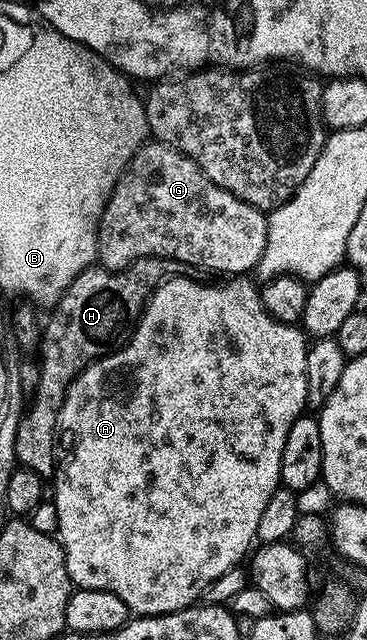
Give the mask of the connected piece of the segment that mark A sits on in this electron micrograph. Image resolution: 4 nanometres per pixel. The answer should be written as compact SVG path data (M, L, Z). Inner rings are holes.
M169 277L152 292L132 338L119 351L87 367L69 385L60 410L58 447L68 456L65 459L63 456L54 475L54 502L58 509L58 542L64 549L68 578L77 588L102 589L122 597L129 612L136 617L169 615L193 606L215 579L237 566L240 558L253 550L258 520L270 497L274 497L281 486L280 466L290 425L306 411L306 357L310 343L305 332L299 326L283 323L266 313L257 284L251 278L232 277L221 287L180 278L184 277Z

